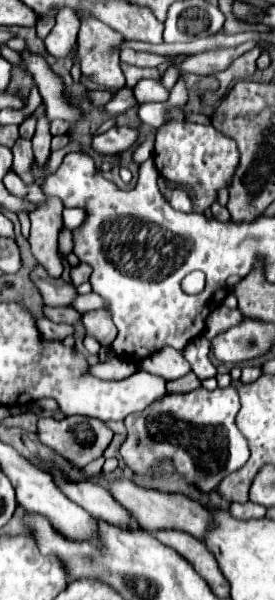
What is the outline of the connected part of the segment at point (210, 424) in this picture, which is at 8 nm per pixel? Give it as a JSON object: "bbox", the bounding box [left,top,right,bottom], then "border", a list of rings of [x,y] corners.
{"bbox":[120,387,250,495],"border":[[[200,387],[190,393],[168,393],[142,413],[124,419],[128,435],[120,447],[120,457],[134,473],[152,477],[160,473],[160,463],[170,459],[176,473],[206,495],[214,491],[226,475],[238,471],[250,457],[246,439],[234,423],[238,409],[240,399],[234,387],[214,391]]]}

